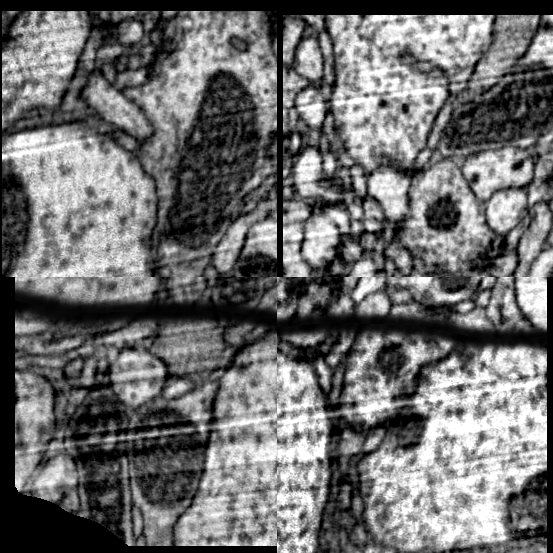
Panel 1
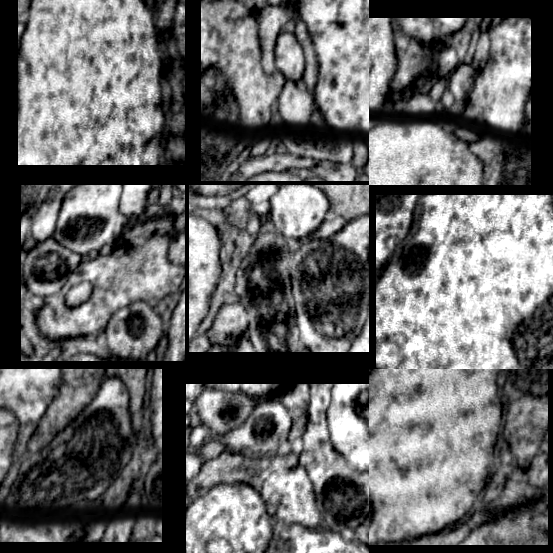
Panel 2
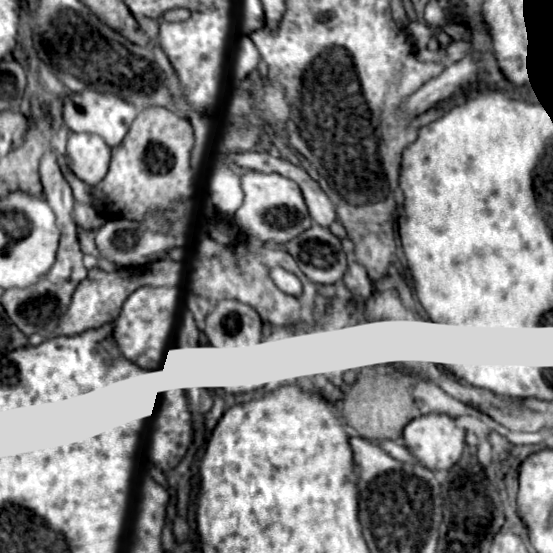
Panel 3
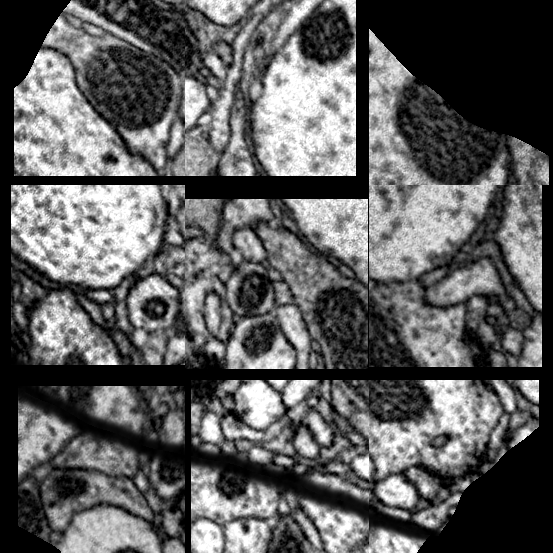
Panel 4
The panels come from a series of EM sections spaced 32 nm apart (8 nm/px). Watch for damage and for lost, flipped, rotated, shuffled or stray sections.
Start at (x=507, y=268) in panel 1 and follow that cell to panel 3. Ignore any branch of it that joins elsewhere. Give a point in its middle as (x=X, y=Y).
(x=86, y=212)

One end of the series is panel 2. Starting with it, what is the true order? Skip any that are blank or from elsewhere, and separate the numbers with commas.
2, 3, 1, 4

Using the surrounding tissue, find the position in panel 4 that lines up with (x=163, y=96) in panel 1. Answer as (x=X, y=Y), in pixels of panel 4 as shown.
(x=443, y=335)

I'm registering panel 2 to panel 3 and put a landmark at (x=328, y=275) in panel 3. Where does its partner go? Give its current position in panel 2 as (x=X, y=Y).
(x=39, y=288)

